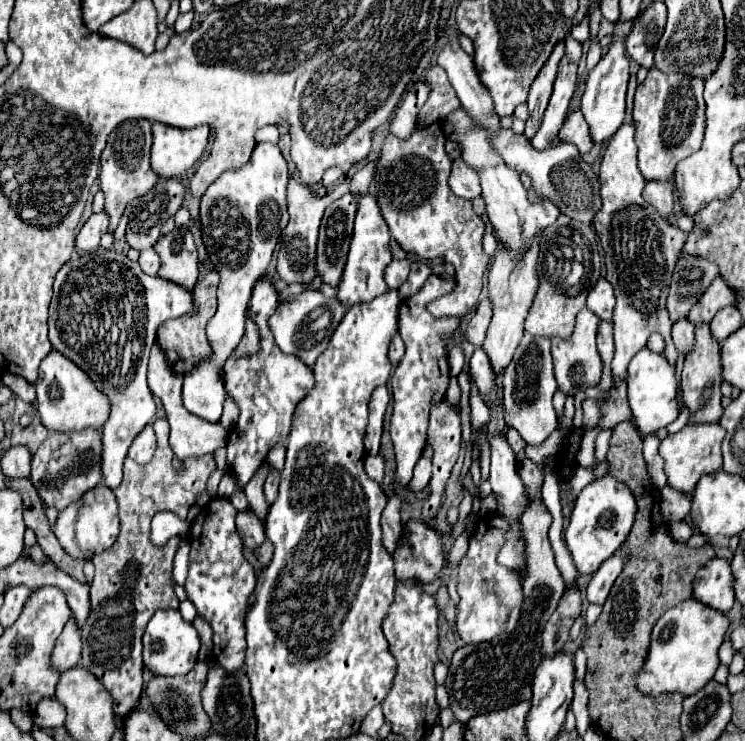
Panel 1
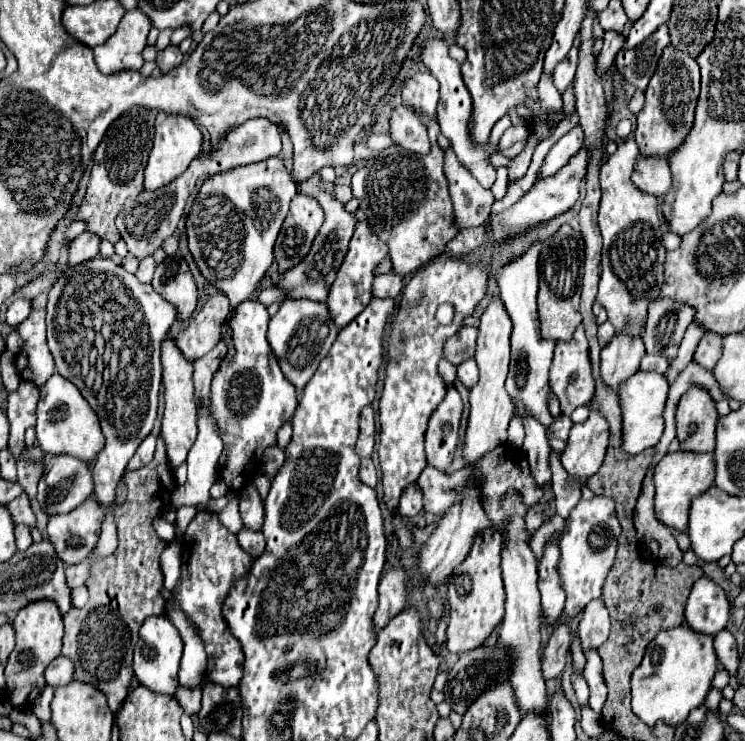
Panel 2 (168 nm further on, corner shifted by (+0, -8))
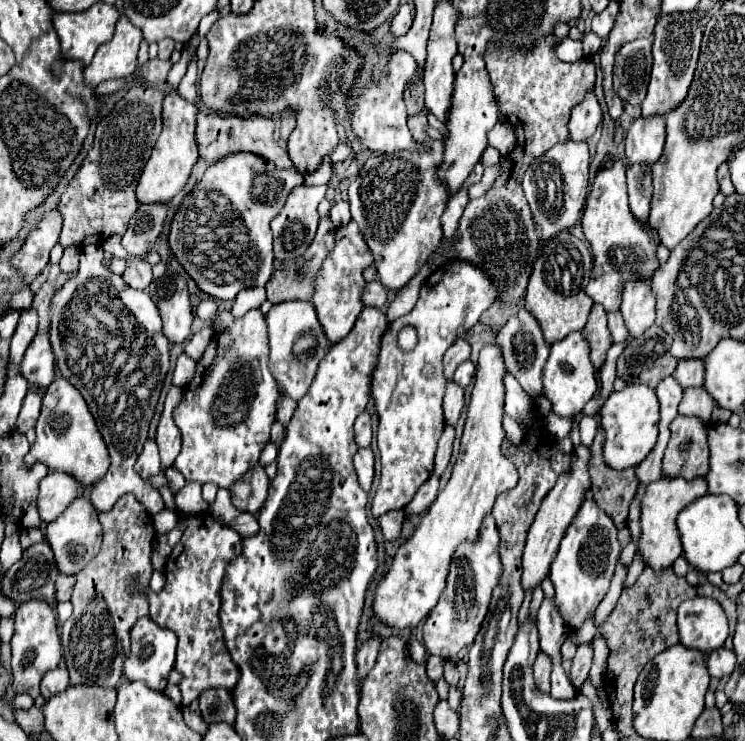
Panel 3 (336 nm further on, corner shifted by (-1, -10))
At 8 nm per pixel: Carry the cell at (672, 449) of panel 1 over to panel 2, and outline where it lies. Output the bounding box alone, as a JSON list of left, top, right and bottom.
[654,452,714,532]

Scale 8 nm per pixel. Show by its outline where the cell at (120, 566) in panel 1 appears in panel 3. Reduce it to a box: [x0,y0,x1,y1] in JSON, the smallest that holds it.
[61,494,155,688]

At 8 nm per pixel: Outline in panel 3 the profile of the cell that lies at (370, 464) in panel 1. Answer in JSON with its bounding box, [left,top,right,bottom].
[355,448,373,492]

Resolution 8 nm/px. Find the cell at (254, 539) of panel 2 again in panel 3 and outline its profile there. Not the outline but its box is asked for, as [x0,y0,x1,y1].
[231,514,259,538]

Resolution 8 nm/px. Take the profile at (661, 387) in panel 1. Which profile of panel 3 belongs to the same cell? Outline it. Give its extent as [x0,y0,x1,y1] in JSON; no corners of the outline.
[599,384,659,470]

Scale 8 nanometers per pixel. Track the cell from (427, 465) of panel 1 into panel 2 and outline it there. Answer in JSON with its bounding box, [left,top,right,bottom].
[398,484,422,518]

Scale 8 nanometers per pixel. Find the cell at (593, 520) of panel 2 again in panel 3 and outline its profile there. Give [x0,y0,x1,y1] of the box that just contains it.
[549,500,621,630]

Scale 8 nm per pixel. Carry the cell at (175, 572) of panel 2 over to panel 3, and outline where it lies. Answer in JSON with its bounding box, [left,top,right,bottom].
[152,510,177,536]

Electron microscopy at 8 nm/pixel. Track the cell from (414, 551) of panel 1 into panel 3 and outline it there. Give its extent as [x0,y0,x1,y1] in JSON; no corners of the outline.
[379,510,405,542]

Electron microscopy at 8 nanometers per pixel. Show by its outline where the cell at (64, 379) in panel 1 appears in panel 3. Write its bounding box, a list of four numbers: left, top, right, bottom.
[31,376,109,486]

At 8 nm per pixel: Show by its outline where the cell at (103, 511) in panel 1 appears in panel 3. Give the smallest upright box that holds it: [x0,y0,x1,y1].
[45,496,101,574]

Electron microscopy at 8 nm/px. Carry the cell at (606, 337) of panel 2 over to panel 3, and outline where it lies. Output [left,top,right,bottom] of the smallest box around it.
[609,312,627,344]

